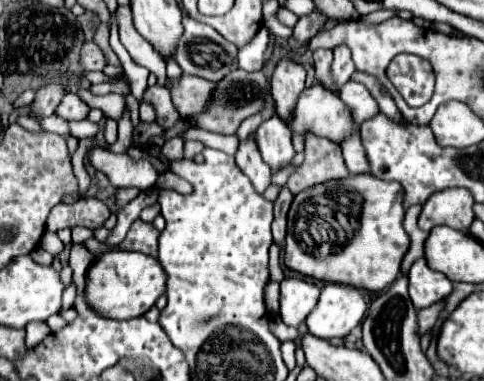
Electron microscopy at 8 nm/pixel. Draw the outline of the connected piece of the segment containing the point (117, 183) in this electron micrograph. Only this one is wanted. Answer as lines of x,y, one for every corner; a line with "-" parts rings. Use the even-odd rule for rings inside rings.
93,148
87,152
88,163
103,171
113,187
137,187
149,191
155,187
159,171
149,159
131,159
127,153
111,153
104,148

